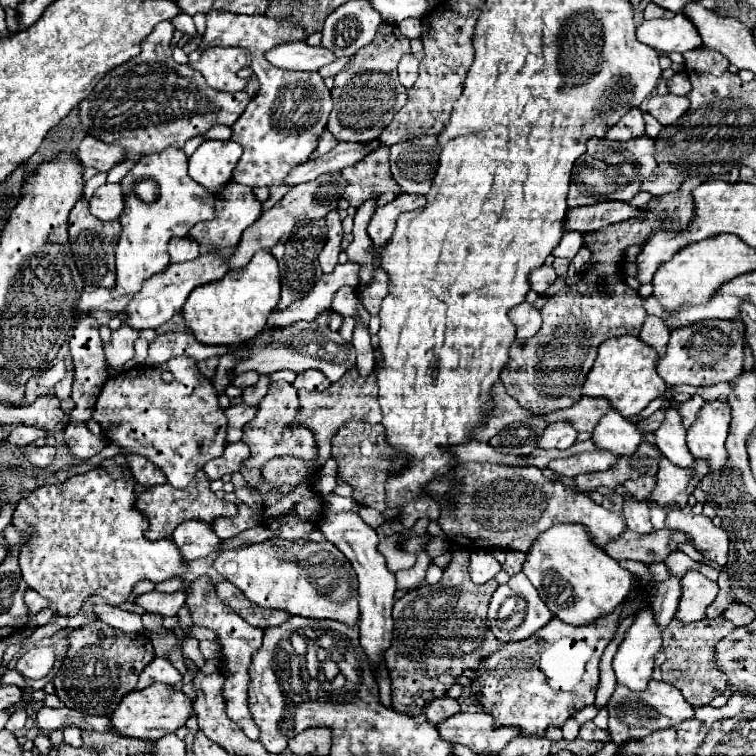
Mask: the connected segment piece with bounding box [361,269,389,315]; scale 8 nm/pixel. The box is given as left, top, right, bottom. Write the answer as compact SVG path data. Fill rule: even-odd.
M377 269L375 283L361 289L361 301L371 315L379 313L379 301L383 301L383 297L387 295L387 289L389 289L389 277L381 269Z

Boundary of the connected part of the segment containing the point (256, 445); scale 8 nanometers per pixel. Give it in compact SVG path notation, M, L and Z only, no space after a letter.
M275 381L267 393L267 397L259 403L259 411L255 415L255 419L251 423L245 425L245 433L243 433L243 441L249 445L251 449L251 457L247 459L247 463L241 469L241 475L245 477L245 481L257 489L261 479L261 467L265 461L273 459L273 457L281 457L281 455L295 455L295 457L303 457L303 459L315 459L317 449L315 449L315 439L311 437L309 429L299 429L299 427L289 427L289 421L297 415L297 389L293 385L289 385L287 381Z

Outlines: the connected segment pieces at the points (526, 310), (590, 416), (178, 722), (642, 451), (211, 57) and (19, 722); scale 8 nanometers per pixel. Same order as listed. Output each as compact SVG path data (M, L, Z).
M529 303L515 305L509 311L509 319L517 327L517 339L523 339L523 341L533 337L541 325L541 313L537 309L533 309Z
M581 397L573 407L553 411L549 415L543 415L543 419L547 423L569 421L577 433L591 433L591 429L595 429L595 425L599 423L599 417L603 417L603 413L607 413L609 409L611 405L601 397Z
M153 683L151 687L143 691L133 691L123 697L123 701L117 705L111 725L113 731L125 737L139 737L139 739L155 739L163 737L167 733L175 733L179 727L185 725L185 721L193 715L193 705L191 699L177 687L163 685L163 683Z
M641 441L639 449L633 455L619 457L611 469L601 471L601 473L579 475L579 477L575 477L575 481L581 491L595 489L599 485L615 489L619 483L623 483L627 479L635 479L639 475L655 475L659 469L659 459L661 459L661 451L655 445Z
M211 47L203 51L197 63L189 63L193 69L201 71L207 83L219 91L243 91L247 87L247 79L239 79L237 71L245 65L241 63L241 55L247 57L249 67L249 53L241 47Z
M17 709L17 711L9 717L5 729L9 729L11 733L15 733L15 731L19 731L19 729L25 727L25 721L27 721L27 713L25 713L25 709Z

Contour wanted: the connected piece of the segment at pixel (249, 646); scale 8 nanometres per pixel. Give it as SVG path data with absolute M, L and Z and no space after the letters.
M201 577L193 583L189 583L187 605L191 609L191 617L193 617L195 625L209 627L217 633L217 643L221 645L221 651L223 651L223 675L225 675L223 697L227 701L227 715L241 727L241 731L249 739L257 741L259 739L259 727L255 725L255 721L251 719L249 709L247 709L247 685L249 685L247 665L251 663L251 655L255 653L255 649L259 649L259 645L261 645L263 631L259 627L247 625L247 621L243 621L237 613L231 613L231 609L227 609L227 605L223 605L219 601L219 597L215 597L215 589L207 577Z

